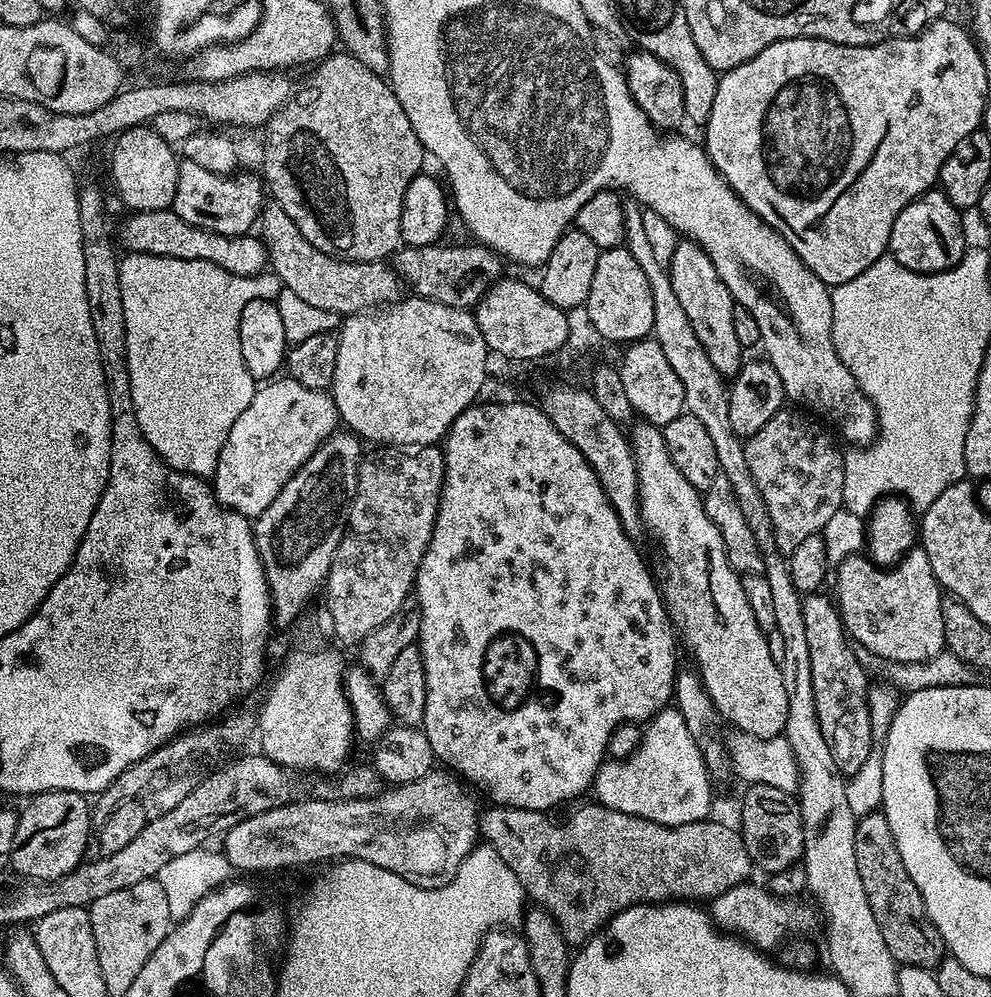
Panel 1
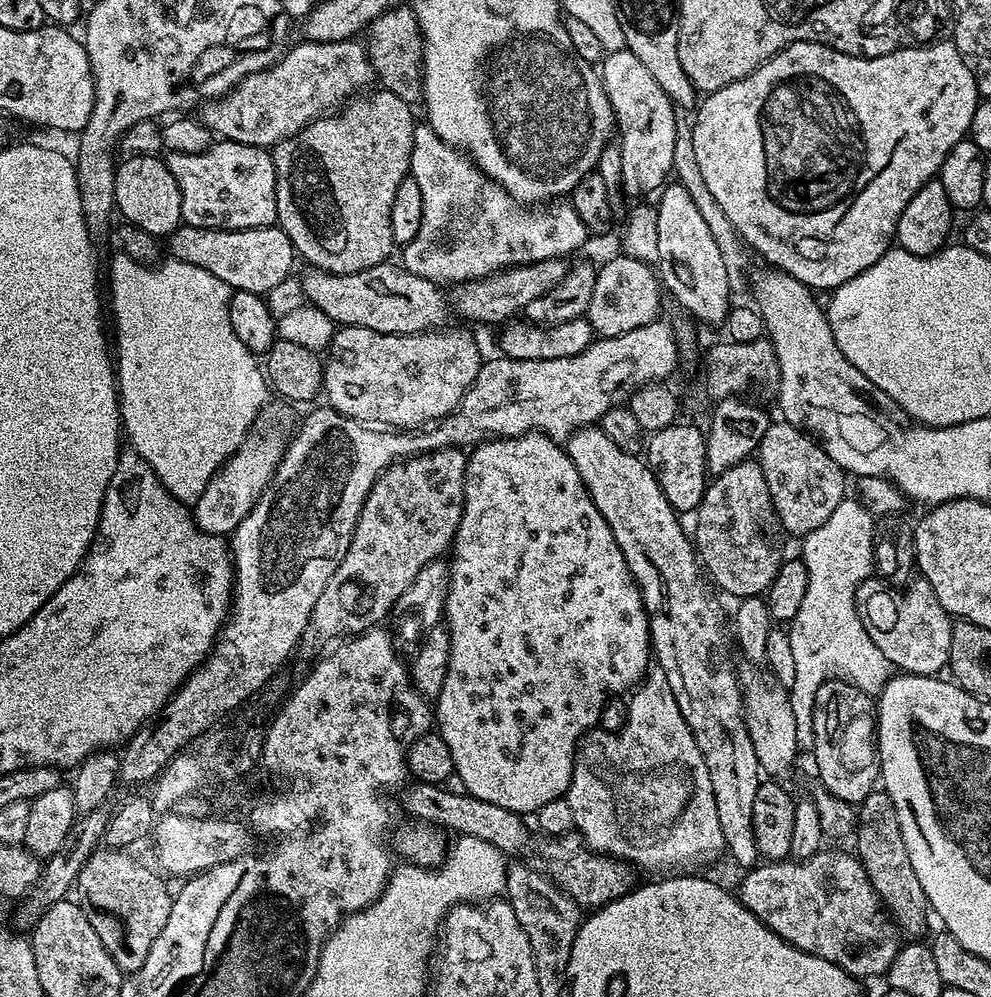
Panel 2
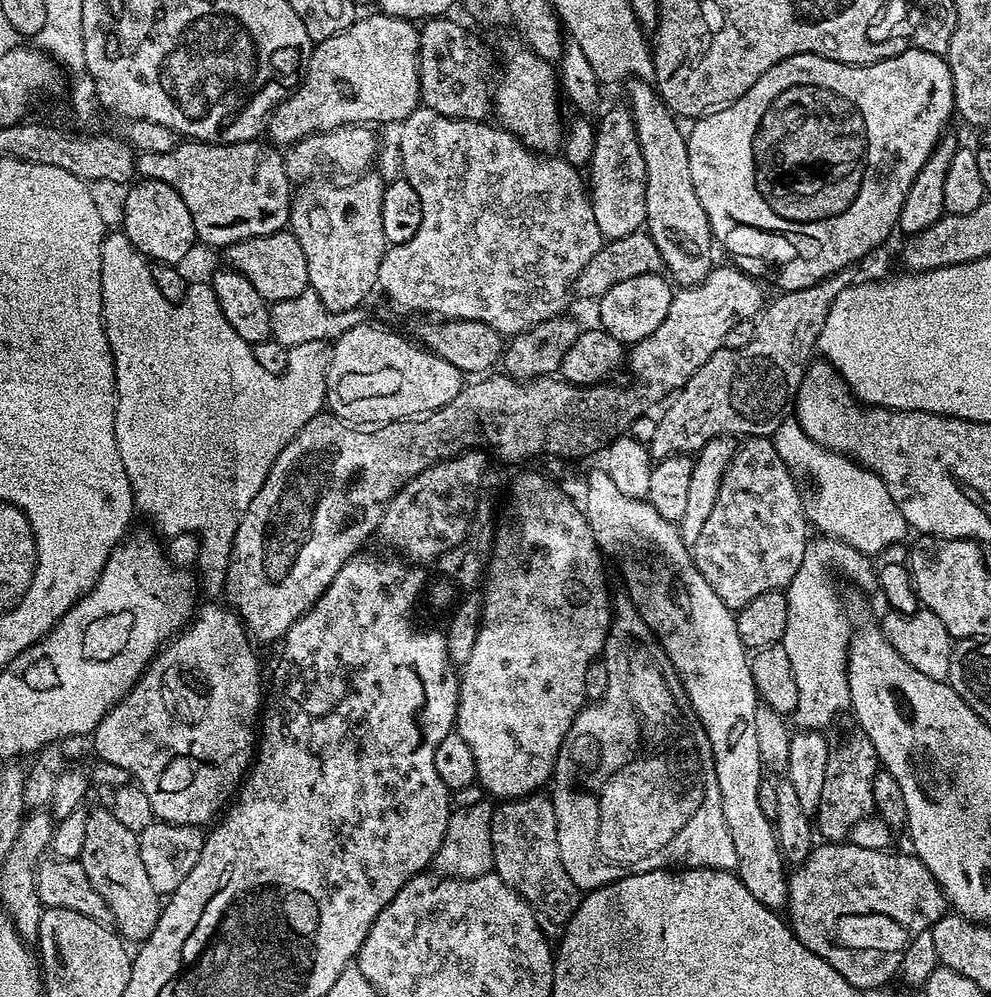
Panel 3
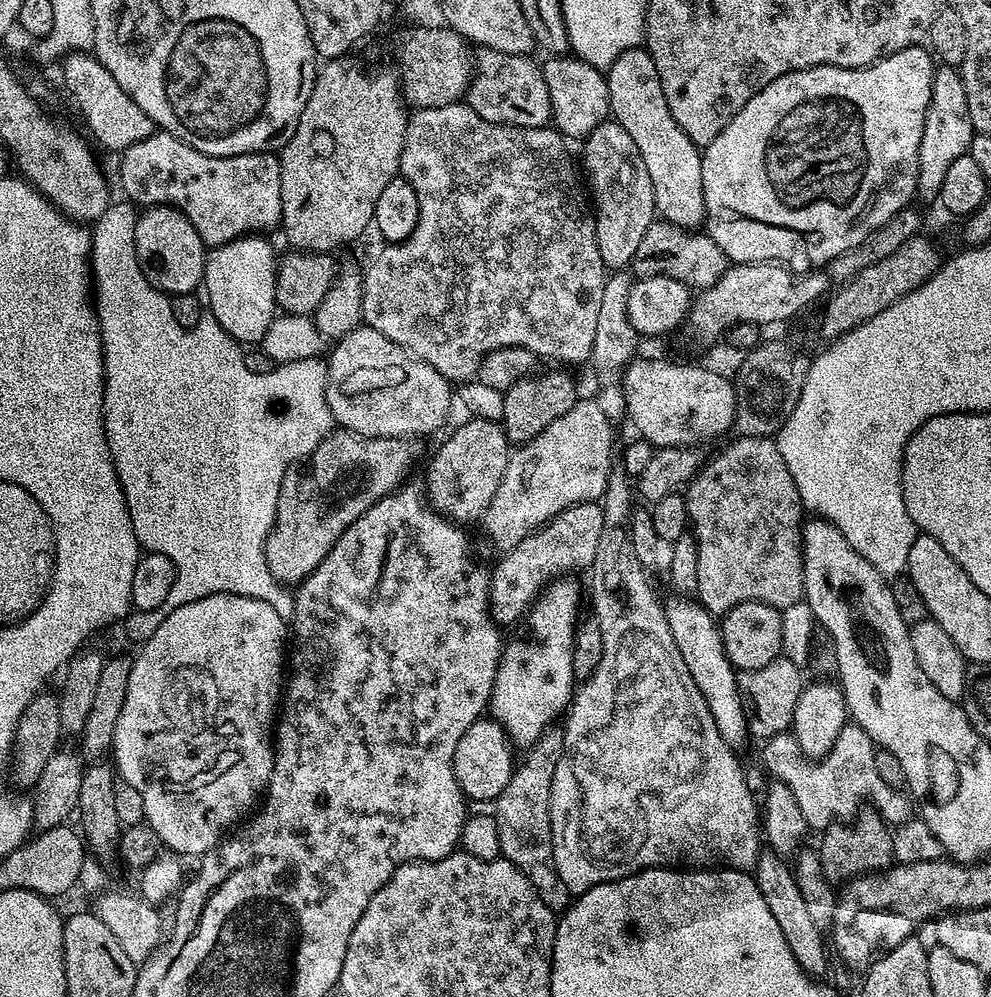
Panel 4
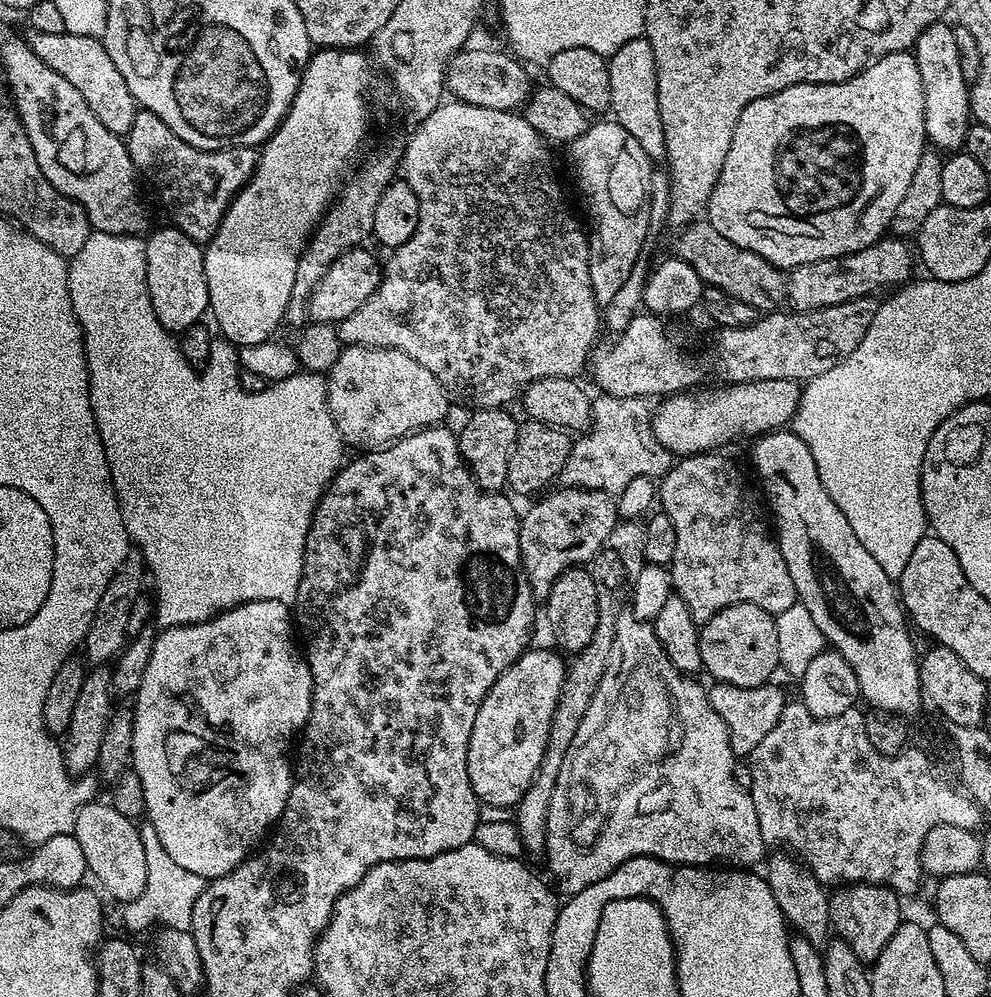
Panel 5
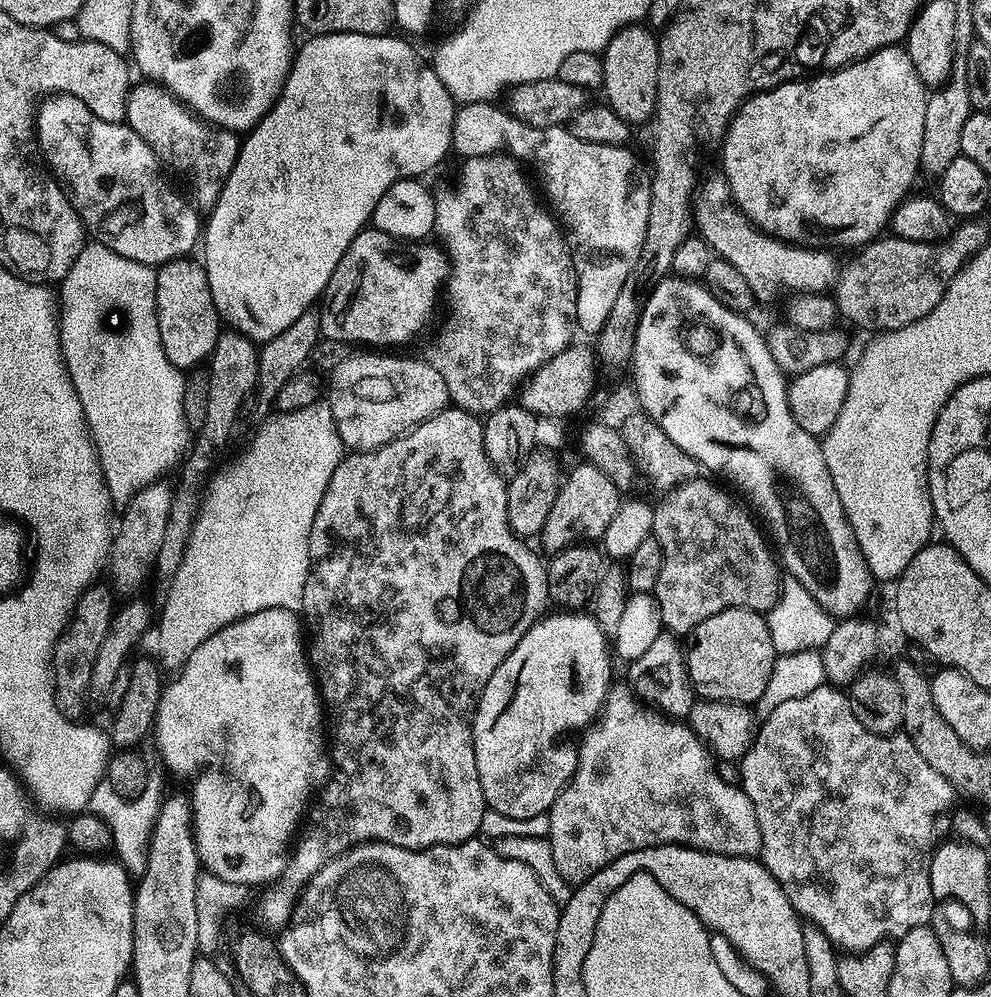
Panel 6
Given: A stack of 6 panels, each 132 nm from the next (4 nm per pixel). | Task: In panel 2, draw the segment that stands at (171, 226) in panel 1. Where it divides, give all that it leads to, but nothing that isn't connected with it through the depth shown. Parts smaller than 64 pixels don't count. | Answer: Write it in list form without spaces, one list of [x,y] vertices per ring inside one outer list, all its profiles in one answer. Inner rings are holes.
[[[181,223],[171,236],[167,237],[166,244],[170,251],[171,259],[181,260],[192,266],[201,267],[214,274],[214,278],[222,278],[231,288],[238,292],[258,292],[267,294],[272,291],[274,286],[291,277],[292,260],[294,261],[294,249],[290,238],[284,233],[279,226],[271,228],[239,228],[230,230],[229,228],[199,228]]]

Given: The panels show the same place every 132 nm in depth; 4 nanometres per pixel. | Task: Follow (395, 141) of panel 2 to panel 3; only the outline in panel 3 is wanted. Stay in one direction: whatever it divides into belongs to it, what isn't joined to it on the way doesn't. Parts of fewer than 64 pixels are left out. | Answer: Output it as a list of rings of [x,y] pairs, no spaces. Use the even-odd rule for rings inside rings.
[[[364,174],[345,188],[327,188],[324,184],[313,183],[295,193],[292,197],[290,231],[298,238],[302,254],[306,254],[309,289],[320,297],[324,306],[332,311],[354,310],[365,303],[372,288],[378,284],[378,270],[389,247],[386,234],[382,230],[382,198],[384,197],[385,177]]]

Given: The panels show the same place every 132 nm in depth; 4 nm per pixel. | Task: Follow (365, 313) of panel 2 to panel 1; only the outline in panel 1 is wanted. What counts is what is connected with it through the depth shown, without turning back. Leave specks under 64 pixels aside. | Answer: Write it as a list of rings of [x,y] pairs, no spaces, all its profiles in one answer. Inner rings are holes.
[[[268,202],[260,209],[258,228],[268,250],[271,271],[277,274],[285,289],[315,308],[349,316],[397,303],[403,297],[403,280],[391,265],[385,261],[340,260],[324,254],[302,238],[302,230],[294,226],[290,214],[278,203]]]

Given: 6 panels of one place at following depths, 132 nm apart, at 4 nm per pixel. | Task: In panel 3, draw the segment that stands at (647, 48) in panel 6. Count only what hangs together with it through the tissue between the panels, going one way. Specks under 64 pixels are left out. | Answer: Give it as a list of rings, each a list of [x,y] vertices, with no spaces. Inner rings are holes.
[[[635,78],[627,81],[627,107],[636,124],[640,149],[646,162],[646,231],[654,238],[654,246],[664,259],[667,275],[677,285],[701,284],[713,270],[712,227],[694,194],[694,182],[690,182],[690,154],[685,133],[680,132],[677,117],[668,111],[660,99],[660,93],[649,81]]]

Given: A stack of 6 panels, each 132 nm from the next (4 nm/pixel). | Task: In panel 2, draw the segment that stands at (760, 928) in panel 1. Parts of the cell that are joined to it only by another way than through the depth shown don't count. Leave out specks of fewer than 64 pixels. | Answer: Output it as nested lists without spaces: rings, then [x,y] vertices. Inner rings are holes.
[[[821,850],[813,854],[809,860],[794,860],[787,858],[775,862],[760,862],[747,869],[743,875],[744,877],[740,880],[740,892],[738,891],[738,899],[740,903],[744,904],[746,906],[746,910],[750,910],[750,914],[754,914],[758,917],[770,930],[774,930],[774,934],[778,934],[782,937],[787,944],[792,944],[795,948],[802,950],[803,952],[814,954],[826,962],[834,962],[839,968],[846,970],[852,976],[857,978],[880,978],[887,973],[887,966],[862,966],[862,958],[854,958],[854,962],[852,962],[852,960],[848,960],[848,956],[850,956],[850,954],[858,954],[858,952],[844,952],[844,950],[846,950],[846,942],[842,942],[842,934],[844,934],[844,932],[848,932],[850,928],[862,928],[862,926],[864,926],[870,918],[874,918],[874,916],[881,916],[885,911],[879,898],[876,897],[876,891],[870,882],[870,878],[866,874],[864,863],[862,863],[851,851],[827,852],[827,850]]]

